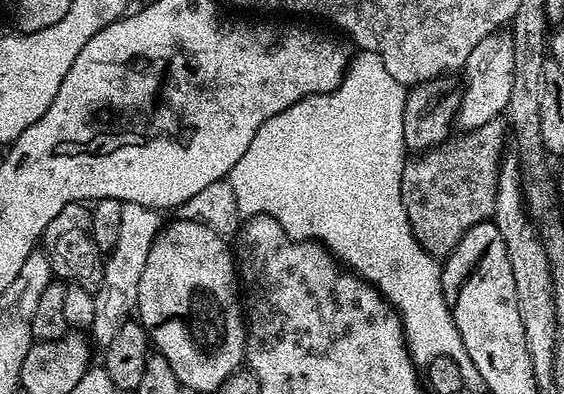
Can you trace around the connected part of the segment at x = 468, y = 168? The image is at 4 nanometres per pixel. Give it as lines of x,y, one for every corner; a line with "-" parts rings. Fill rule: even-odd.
494,118
473,130
457,133
457,138
445,140
439,146
433,146
415,155
413,160
405,161
402,172
402,204
406,208
406,216
410,220
410,228
422,244
422,248
437,260
443,260
456,245
462,236
474,224
487,222
496,212
496,189
498,188
498,176
500,175
500,164
502,153
500,149
506,142
506,126
500,118

